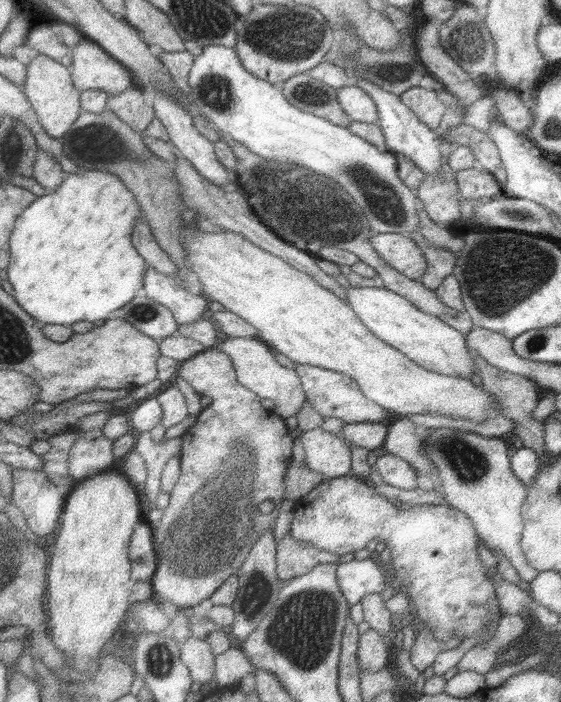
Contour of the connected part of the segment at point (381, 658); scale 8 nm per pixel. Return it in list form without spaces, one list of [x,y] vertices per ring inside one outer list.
[[[367,630],[359,636],[359,666],[361,670],[369,670],[369,672],[377,672],[387,664],[389,654],[393,654],[391,650],[391,638],[383,638],[377,630]]]

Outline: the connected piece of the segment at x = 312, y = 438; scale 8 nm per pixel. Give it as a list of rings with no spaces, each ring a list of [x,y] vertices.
[[[321,428],[299,436],[305,450],[305,464],[325,478],[341,478],[351,474],[351,446],[339,436]]]

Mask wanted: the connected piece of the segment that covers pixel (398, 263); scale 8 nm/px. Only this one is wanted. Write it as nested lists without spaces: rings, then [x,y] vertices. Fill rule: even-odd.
[[[377,234],[369,238],[371,248],[375,254],[395,272],[401,276],[419,282],[427,270],[427,262],[423,258],[423,250],[409,236],[399,234]]]

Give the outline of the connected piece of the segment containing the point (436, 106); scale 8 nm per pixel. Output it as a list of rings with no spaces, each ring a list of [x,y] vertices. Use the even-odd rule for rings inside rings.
[[[413,86],[413,88],[405,90],[399,98],[401,98],[401,102],[409,110],[413,110],[413,114],[425,126],[429,126],[431,130],[439,130],[439,120],[441,120],[441,116],[443,116],[443,112],[445,112],[447,106],[437,100],[437,94],[431,88],[425,90],[425,88]]]

